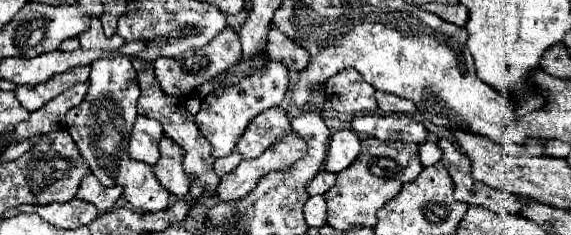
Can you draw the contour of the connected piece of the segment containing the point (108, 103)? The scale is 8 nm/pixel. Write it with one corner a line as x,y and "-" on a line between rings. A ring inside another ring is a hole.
90,19
86,31
78,35
82,49
104,49
104,61
95,61
90,66
90,87
80,105
66,115
66,131
78,145
80,155
88,161
90,171
102,185
122,185
124,199
138,211
164,211
168,207
168,191
156,179
152,165
138,163
128,157
128,143
136,121
136,101
140,97
138,75
128,57
116,57
114,51
124,43
120,35
106,37
100,19

